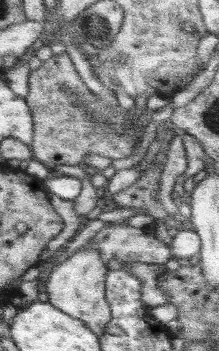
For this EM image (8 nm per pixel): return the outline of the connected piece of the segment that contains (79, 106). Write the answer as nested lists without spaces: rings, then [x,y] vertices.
[[[67,53],[58,54],[58,63],[42,62],[37,70],[31,71],[28,87],[25,102],[33,116],[32,159],[50,168],[54,165],[83,166],[87,155],[118,160],[133,154],[134,140],[140,141],[142,135],[135,123],[138,112],[102,103],[86,87]]]

